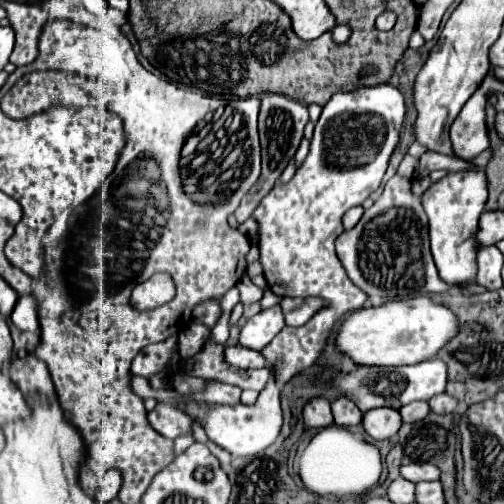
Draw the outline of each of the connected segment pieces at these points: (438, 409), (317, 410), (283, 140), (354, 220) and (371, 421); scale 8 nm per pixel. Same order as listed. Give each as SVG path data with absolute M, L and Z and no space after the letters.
M444 392L444 394L438 394L436 398L432 398L428 404L430 404L432 412L436 412L436 414L448 414L448 412L452 412L456 408L458 400Z
M314 398L304 408L304 422L310 428L326 428L334 424L330 402L326 398Z
M272 94L262 98L260 106L260 118L258 118L258 130L260 130L260 144L262 144L262 174L258 182L252 186L252 190L242 198L238 210L234 212L236 220L246 220L254 212L254 208L260 204L260 200L272 190L274 182L280 178L282 170L286 168L288 160L296 154L298 144L304 136L304 126L308 122L308 108L306 104L300 104L298 100L292 100L288 96Z
M354 206L352 210L348 210L346 214L344 214L344 228L346 230L350 230L350 228L354 228L356 224L358 224L358 220L362 218L362 214L364 214L364 208L362 206Z
M374 408L364 412L362 426L366 434L372 436L374 440L390 440L402 428L402 418L400 412L392 408L378 408L378 410Z

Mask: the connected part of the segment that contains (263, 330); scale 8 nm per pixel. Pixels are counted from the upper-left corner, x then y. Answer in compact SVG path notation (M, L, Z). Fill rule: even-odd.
M276 304L246 320L246 324L240 330L240 346L262 350L262 346L266 346L282 328L284 328L284 316L280 306Z

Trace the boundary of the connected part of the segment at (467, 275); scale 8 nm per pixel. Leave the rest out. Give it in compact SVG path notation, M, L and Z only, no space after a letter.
M484 170L448 172L422 194L422 206L430 226L430 248L440 278L450 284L474 282L476 276L476 230L480 210L488 200L488 182Z

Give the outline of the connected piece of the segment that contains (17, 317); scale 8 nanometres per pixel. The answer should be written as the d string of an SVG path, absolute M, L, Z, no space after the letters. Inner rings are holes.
M20 296L14 312L10 316L14 326L22 332L38 332L38 314L36 314L36 302L30 296Z

